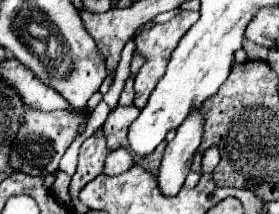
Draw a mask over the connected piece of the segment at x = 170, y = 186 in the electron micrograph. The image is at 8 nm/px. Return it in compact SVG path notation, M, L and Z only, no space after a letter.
M196 107L196 109L192 109L192 113L188 113L188 117L176 129L176 137L168 143L168 147L164 151L164 159L162 159L160 173L158 173L158 185L164 195L176 195L180 191L180 187L184 185L184 179L190 173L194 151L198 149L202 135L204 135L204 117L200 117L200 107Z

